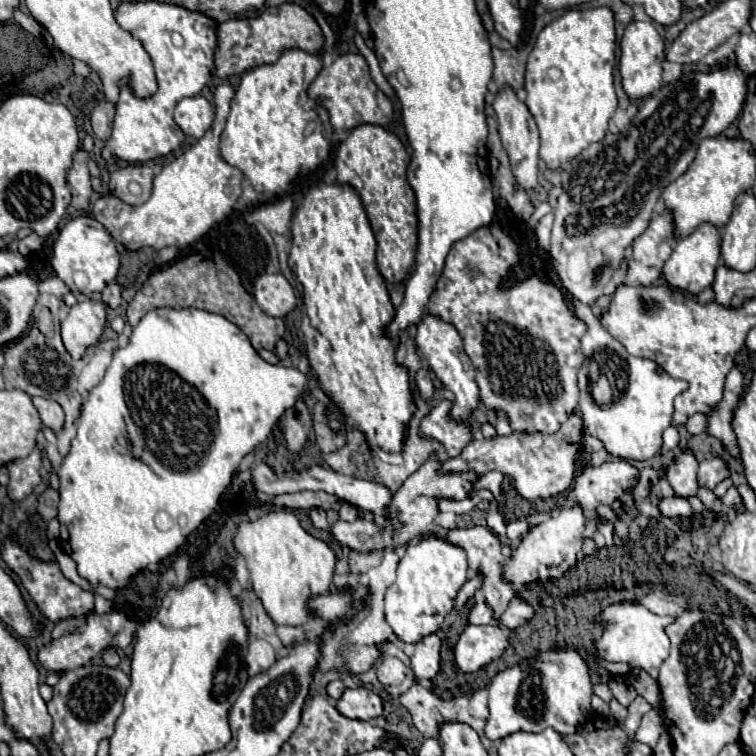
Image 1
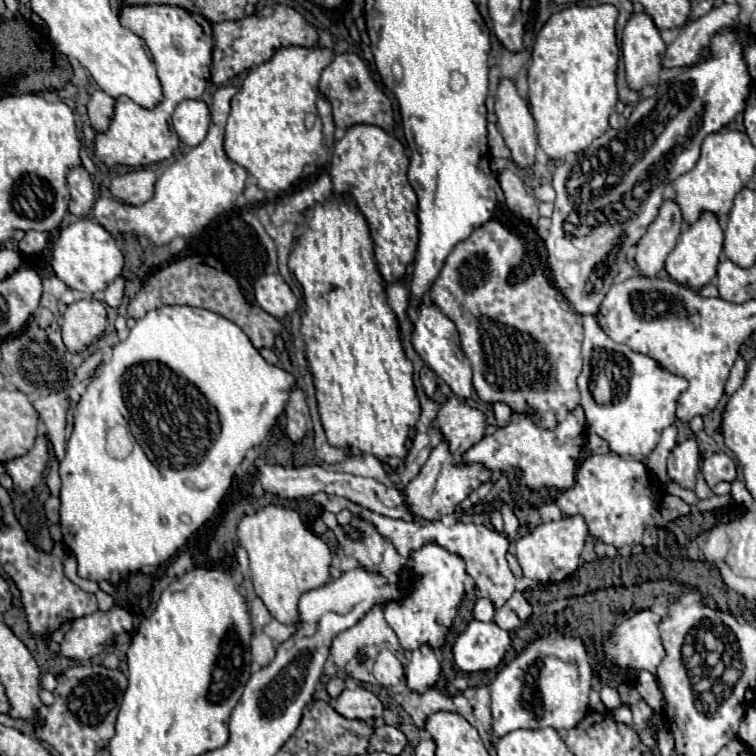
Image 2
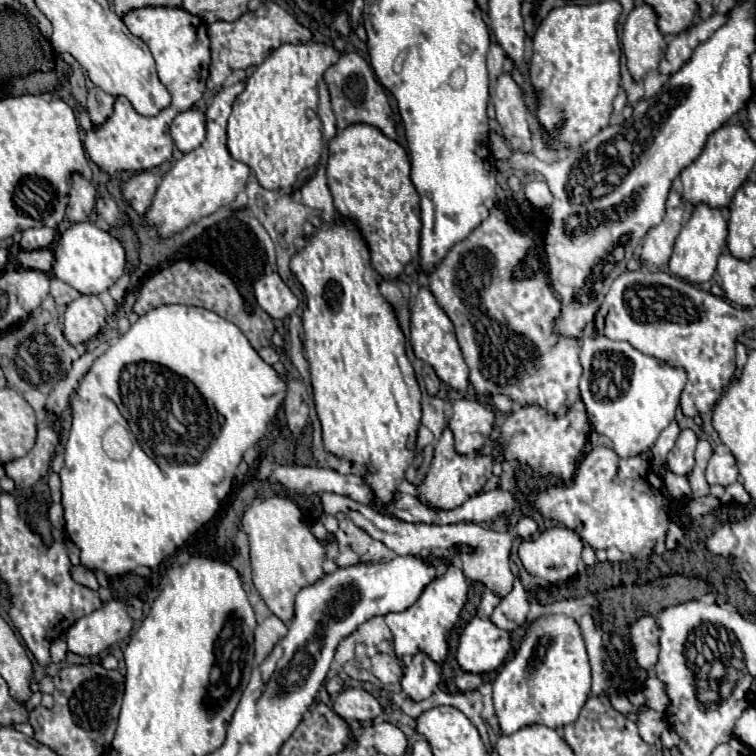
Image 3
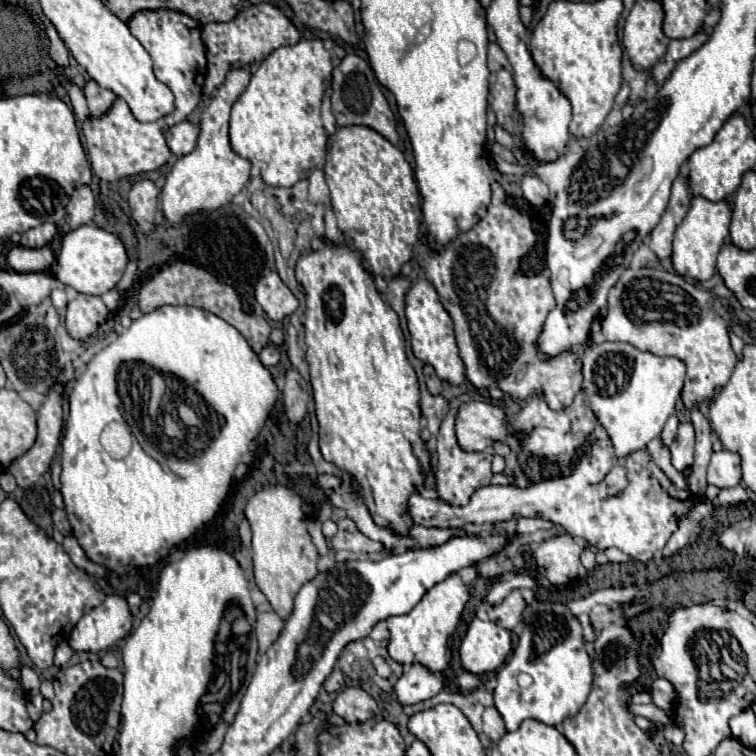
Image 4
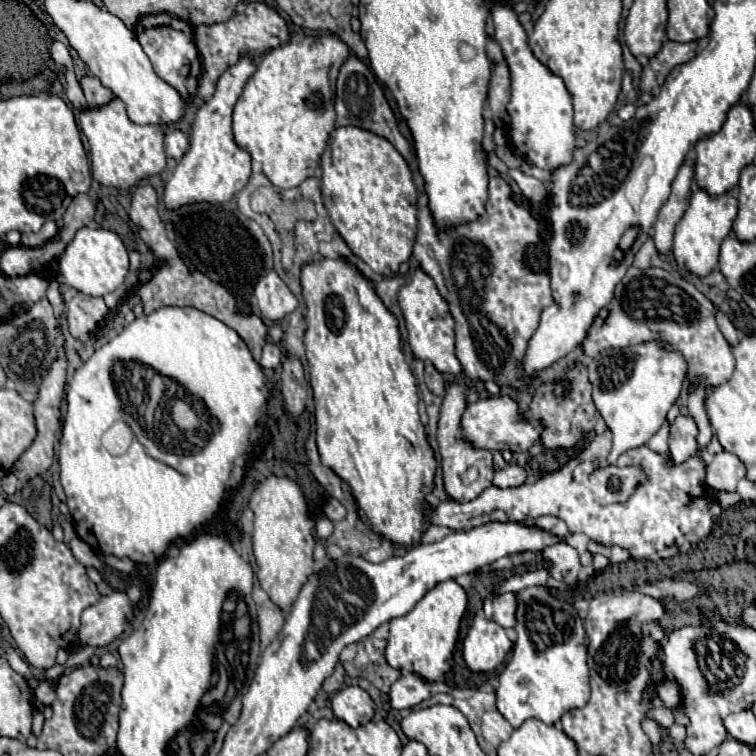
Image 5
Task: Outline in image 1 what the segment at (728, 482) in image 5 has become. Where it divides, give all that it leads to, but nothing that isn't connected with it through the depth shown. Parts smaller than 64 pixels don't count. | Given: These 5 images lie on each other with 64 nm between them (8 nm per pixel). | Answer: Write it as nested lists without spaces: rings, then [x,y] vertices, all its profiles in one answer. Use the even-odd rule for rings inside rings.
[[[710,458],[710,460],[700,462],[700,468],[698,468],[698,486],[714,490],[716,484],[720,484],[728,476],[730,476],[728,464],[724,460],[720,460],[720,458]]]

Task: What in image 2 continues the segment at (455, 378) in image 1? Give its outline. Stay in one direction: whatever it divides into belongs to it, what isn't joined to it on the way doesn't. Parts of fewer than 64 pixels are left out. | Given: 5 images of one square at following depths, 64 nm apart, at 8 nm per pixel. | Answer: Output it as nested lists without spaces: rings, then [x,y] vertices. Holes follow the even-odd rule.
[[[422,302],[418,308],[418,316],[414,320],[414,332],[412,332],[412,344],[420,358],[452,388],[452,392],[460,398],[466,400],[472,396],[474,386],[472,386],[472,366],[466,358],[466,354],[460,348],[460,336],[450,318],[446,318],[434,304]]]

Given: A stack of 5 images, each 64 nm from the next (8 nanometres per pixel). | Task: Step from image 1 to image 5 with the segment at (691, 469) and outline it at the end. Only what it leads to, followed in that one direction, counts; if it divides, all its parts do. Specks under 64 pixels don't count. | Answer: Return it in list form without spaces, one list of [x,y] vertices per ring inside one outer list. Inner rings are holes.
[[[678,416],[670,428],[670,454],[674,464],[682,464],[692,458],[698,450],[696,444],[698,428],[692,416]]]

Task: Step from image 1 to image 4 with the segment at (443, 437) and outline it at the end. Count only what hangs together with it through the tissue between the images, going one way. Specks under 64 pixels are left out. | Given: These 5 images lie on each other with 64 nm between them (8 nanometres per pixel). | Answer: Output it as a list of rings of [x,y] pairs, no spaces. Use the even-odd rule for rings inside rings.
[[[464,402],[456,414],[456,438],[464,452],[482,452],[496,440],[504,440],[512,450],[520,448],[504,420],[504,410],[488,402]]]

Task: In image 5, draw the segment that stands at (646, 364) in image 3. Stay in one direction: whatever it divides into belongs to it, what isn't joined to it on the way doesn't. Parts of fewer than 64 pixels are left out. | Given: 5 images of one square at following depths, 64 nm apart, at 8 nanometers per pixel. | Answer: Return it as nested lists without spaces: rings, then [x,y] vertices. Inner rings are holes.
[[[648,342],[628,348],[606,348],[590,358],[588,380],[592,384],[592,398],[598,414],[612,432],[614,446],[608,460],[616,460],[626,450],[644,446],[666,422],[666,414],[680,396],[686,360],[678,352],[664,350],[658,342]]]

